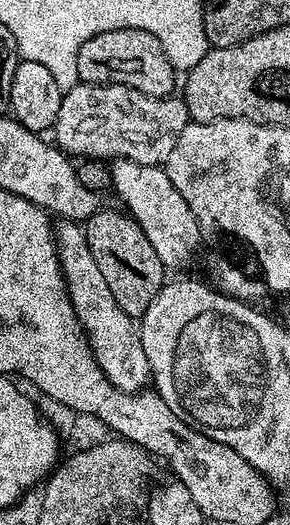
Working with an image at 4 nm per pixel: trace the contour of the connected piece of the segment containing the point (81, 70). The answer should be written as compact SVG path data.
M136 29L105 31L90 37L77 51L77 75L80 82L89 85L124 85L150 97L169 97L177 89L177 71L169 63L165 47L149 31Z

